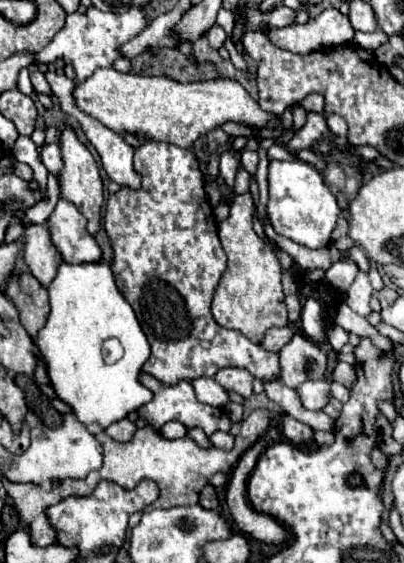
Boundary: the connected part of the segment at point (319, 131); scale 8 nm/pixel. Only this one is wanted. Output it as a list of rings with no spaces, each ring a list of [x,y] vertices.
[[[309,111],[307,113],[307,125],[299,131],[299,135],[293,135],[293,139],[287,141],[287,151],[291,155],[297,155],[301,149],[309,149],[317,139],[321,139],[325,135],[331,135],[331,131],[325,123],[323,113]]]

